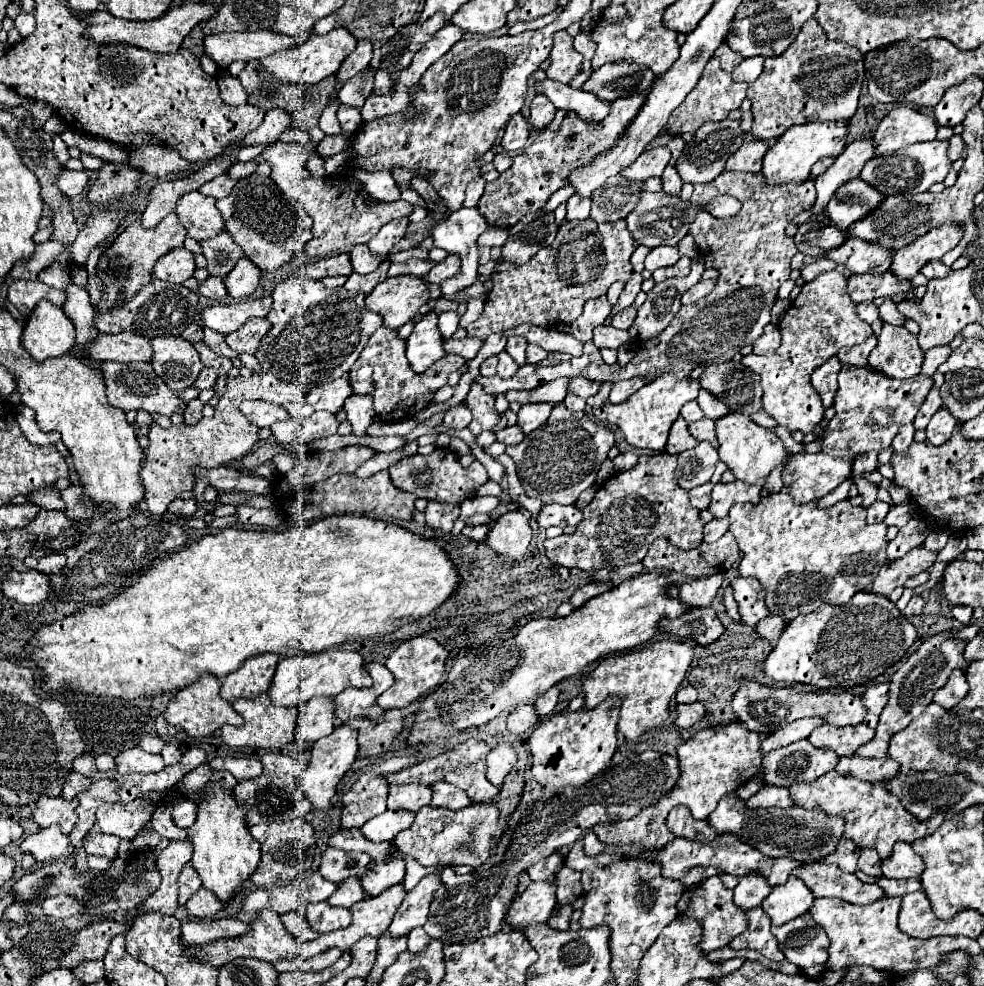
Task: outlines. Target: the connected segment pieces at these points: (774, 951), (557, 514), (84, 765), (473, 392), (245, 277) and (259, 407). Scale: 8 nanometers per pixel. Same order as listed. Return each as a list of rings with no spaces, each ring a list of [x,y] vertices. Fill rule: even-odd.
[[[754,907],[746,911],[748,927],[744,933],[736,935],[730,941],[734,949],[754,949],[772,961],[782,961],[782,951],[778,949],[778,941],[770,931],[770,917],[762,911],[762,907]]]
[[[544,505],[536,517],[540,527],[566,527],[582,521],[582,511],[576,505]]]
[[[82,755],[78,759],[74,759],[74,771],[86,775],[86,777],[92,777],[98,769],[96,769],[96,761],[92,755]]]
[[[472,383],[468,395],[466,395],[466,407],[472,411],[474,419],[468,425],[468,429],[478,435],[484,429],[492,429],[498,423],[498,415],[494,413],[494,395],[486,393],[480,383]]]
[[[242,255],[236,267],[232,269],[232,273],[224,281],[228,295],[232,299],[246,299],[256,291],[260,277],[262,277],[262,271],[246,255]]]
[[[244,401],[240,405],[240,411],[258,427],[270,427],[276,421],[288,419],[288,413],[280,405],[268,401]]]

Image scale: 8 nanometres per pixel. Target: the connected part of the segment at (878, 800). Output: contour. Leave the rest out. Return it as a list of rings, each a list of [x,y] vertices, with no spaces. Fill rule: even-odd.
[[[836,771],[824,773],[818,781],[802,783],[790,787],[790,797],[796,805],[804,809],[820,809],[828,815],[838,815],[844,819],[844,837],[852,839],[860,849],[872,847],[878,851],[880,859],[886,859],[896,841],[916,841],[932,835],[944,821],[944,813],[936,813],[928,819],[914,817],[896,795],[892,795],[884,785],[866,783],[854,777],[838,775]]]

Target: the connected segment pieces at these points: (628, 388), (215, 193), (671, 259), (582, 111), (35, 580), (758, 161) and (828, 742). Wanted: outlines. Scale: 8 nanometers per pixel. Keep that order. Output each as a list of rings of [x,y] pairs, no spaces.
[[[644,377],[642,379],[628,379],[628,381],[618,381],[612,385],[612,391],[608,395],[610,403],[622,403],[626,401],[634,391],[638,391],[642,385],[646,385]]]
[[[224,173],[224,175],[218,175],[212,181],[204,183],[200,187],[200,193],[208,195],[208,197],[214,197],[214,199],[222,199],[222,197],[230,195],[230,191],[232,191],[234,185],[236,185],[236,179],[232,179],[228,173]]]
[[[654,247],[646,255],[644,265],[646,265],[648,271],[654,271],[658,267],[670,267],[670,265],[674,265],[678,261],[678,257],[680,257],[680,253],[678,253],[676,247]]]
[[[554,79],[536,81],[534,87],[536,93],[544,93],[554,103],[556,109],[576,111],[580,117],[584,117],[588,121],[602,121],[602,117],[606,117],[606,113],[610,111],[608,101],[600,101],[592,93],[572,89],[572,87],[562,85],[562,83],[554,81]]]
[[[11,570],[2,584],[2,591],[12,601],[18,601],[22,605],[34,605],[46,599],[50,591],[50,581],[38,571],[20,573]]]
[[[746,141],[728,161],[726,169],[728,171],[746,171],[746,173],[758,173],[762,167],[762,157],[768,151],[766,141]]]
[[[860,723],[860,725],[850,725],[850,727],[834,727],[834,725],[822,725],[810,733],[810,743],[814,747],[824,747],[836,751],[840,757],[842,755],[854,755],[856,749],[862,743],[868,743],[874,737],[874,731]]]

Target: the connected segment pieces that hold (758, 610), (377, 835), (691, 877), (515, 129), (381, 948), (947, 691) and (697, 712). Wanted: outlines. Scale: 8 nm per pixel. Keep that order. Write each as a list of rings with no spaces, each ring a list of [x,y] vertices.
[[[736,577],[730,585],[734,589],[734,599],[740,607],[742,621],[750,627],[756,627],[756,623],[768,615],[768,609],[762,597],[762,585],[746,577]]]
[[[386,811],[378,817],[372,817],[370,821],[366,821],[362,825],[362,833],[374,841],[392,841],[400,831],[408,829],[414,823],[414,813],[406,813],[406,811]]]
[[[692,867],[684,873],[684,877],[678,879],[684,887],[692,887],[692,885],[698,885],[704,881],[704,867]]]
[[[516,113],[516,115],[510,117],[510,121],[508,121],[506,129],[504,129],[504,137],[502,137],[500,147],[504,151],[522,149],[526,145],[526,141],[528,141],[528,133],[530,133],[530,129],[528,129],[526,119],[522,117],[522,113]]]
[[[386,931],[382,937],[378,937],[378,957],[374,965],[392,965],[402,951],[406,951],[406,937],[392,939]]]
[[[954,669],[952,675],[948,677],[946,685],[942,689],[938,689],[934,693],[932,703],[938,703],[944,709],[950,709],[954,705],[958,705],[958,701],[968,693],[968,683],[964,679],[964,671],[962,669]]]
[[[688,703],[688,705],[676,705],[676,725],[682,729],[688,729],[696,725],[700,719],[706,717],[706,709],[702,703]]]

